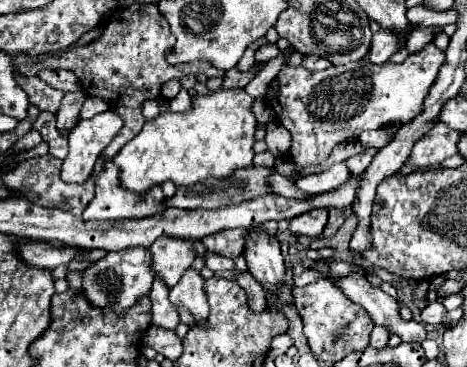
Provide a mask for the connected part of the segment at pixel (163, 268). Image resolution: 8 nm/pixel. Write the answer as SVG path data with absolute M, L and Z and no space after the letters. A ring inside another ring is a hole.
M156 239L150 251L154 275L162 277L168 287L174 287L182 271L190 269L196 259L194 243L186 243L184 239Z

